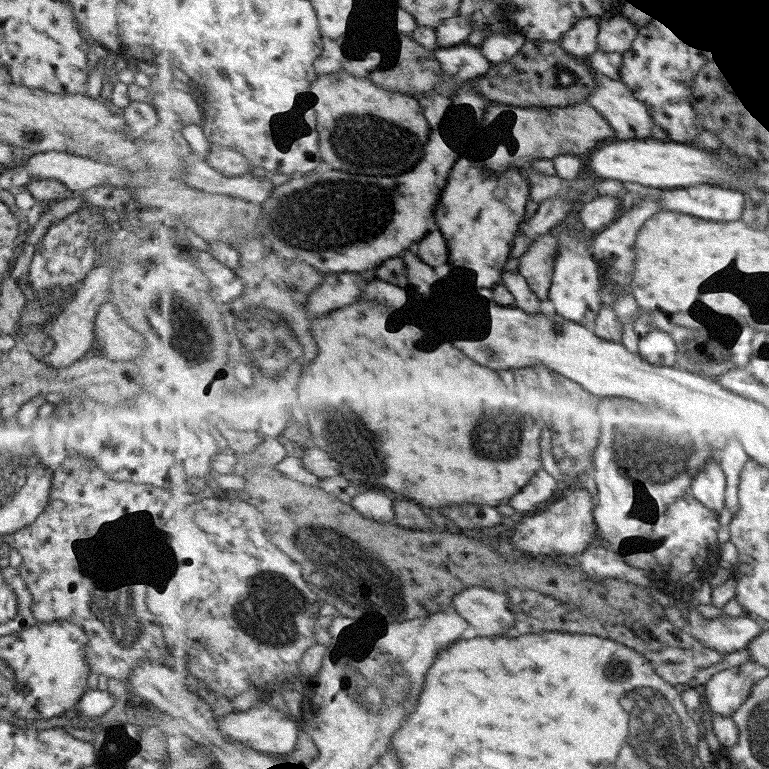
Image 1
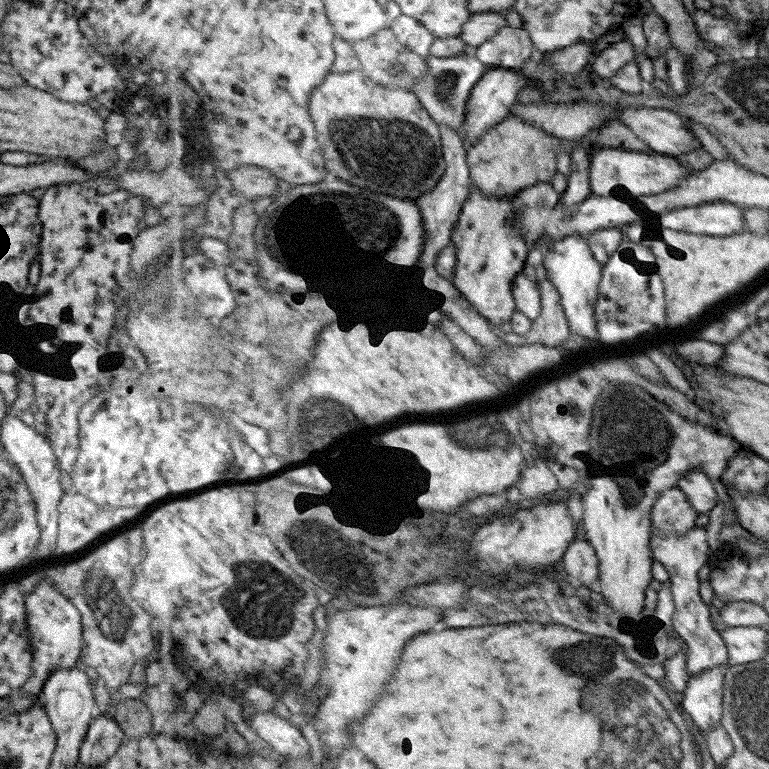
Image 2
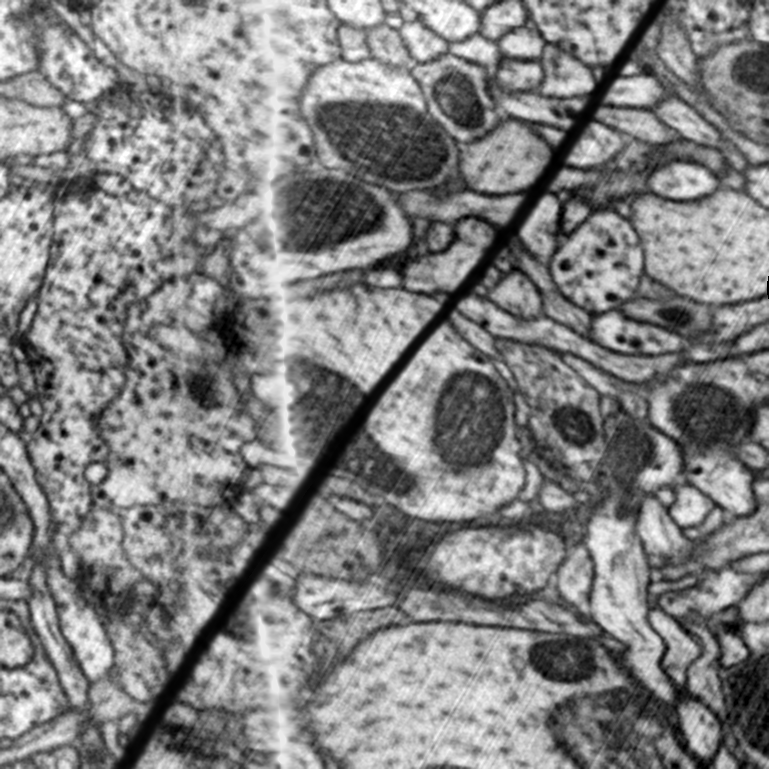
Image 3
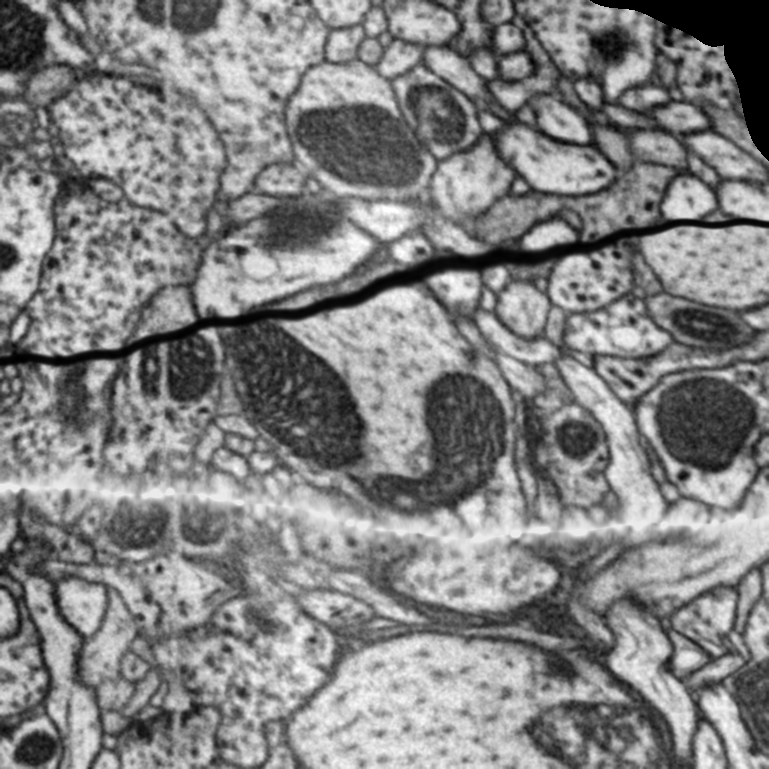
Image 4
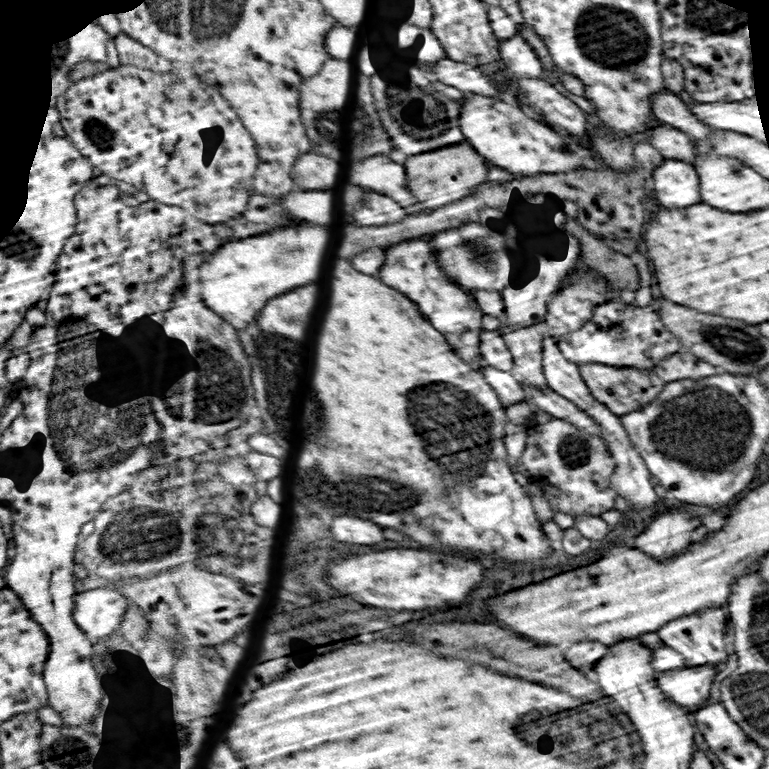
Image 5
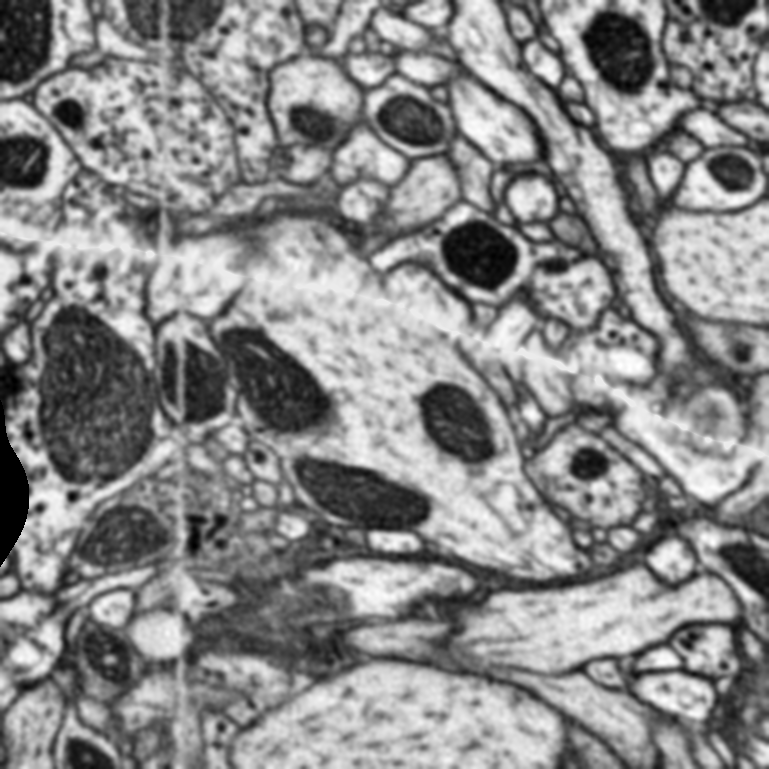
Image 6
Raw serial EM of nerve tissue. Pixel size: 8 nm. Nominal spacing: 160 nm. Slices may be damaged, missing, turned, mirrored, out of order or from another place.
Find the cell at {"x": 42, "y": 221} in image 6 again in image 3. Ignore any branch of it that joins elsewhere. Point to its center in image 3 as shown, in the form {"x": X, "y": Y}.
{"x": 0, "y": 260}

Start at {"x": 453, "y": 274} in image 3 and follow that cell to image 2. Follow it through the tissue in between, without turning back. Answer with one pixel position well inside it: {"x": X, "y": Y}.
{"x": 491, "y": 251}

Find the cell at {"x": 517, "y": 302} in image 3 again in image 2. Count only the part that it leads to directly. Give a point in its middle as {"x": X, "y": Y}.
{"x": 553, "y": 329}

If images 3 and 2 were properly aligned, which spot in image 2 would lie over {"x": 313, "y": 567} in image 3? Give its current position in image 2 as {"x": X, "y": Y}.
{"x": 328, "y": 575}

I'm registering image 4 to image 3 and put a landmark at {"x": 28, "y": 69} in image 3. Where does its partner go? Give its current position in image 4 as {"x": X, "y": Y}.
{"x": 19, "y": 66}

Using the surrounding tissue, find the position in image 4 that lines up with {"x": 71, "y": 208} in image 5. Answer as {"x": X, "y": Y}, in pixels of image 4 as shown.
{"x": 55, "y": 215}

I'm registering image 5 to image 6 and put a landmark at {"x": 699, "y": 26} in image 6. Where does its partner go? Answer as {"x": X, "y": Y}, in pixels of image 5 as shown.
{"x": 698, "y": 27}

